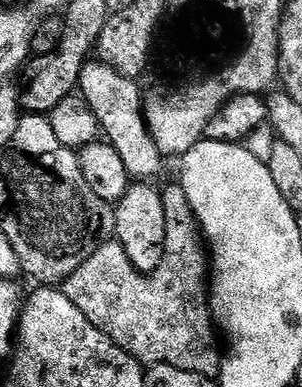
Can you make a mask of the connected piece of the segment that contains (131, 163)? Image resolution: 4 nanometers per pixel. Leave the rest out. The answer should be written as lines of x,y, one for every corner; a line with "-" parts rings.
91,58
82,67
77,87
88,102
105,139
114,147
116,154
120,154
127,177
138,182
150,182
155,179
153,176
161,174
164,157
146,125
144,95
138,84
137,79
120,74
111,64

